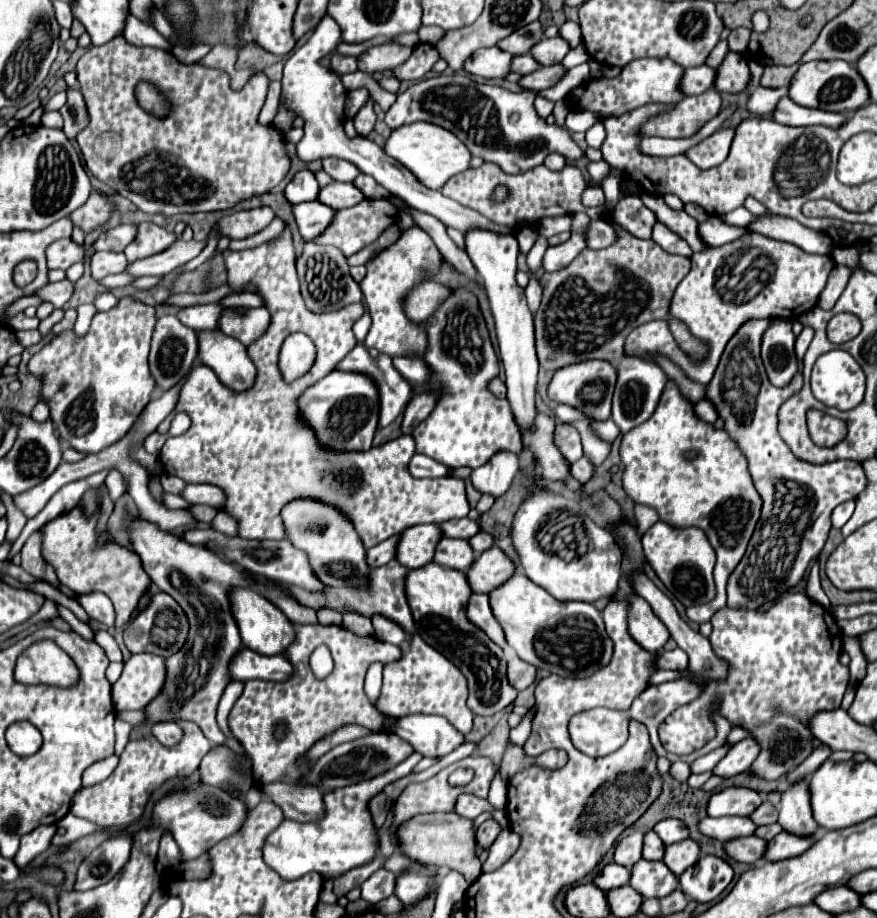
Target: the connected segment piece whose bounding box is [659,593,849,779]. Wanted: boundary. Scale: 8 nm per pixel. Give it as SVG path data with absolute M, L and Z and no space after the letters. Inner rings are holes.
M787 593L781 599L757 611L723 607L711 617L711 625L713 625L713 633L709 635L709 641L713 645L713 651L725 661L729 661L731 673L725 681L705 683L705 693L701 693L697 701L691 701L689 705L683 705L681 709L673 711L659 727L661 743L669 753L675 755L689 755L701 749L707 741L713 739L715 723L711 721L711 709L717 703L719 715L729 719L731 725L745 727L749 731L757 729L757 737L761 739L763 747L761 747L761 755L751 765L751 771L763 779L777 779L779 775L801 765L801 761L805 761L805 757L813 749L811 745L813 737L809 737L809 729L805 729L805 721L809 721L809 717L817 711L837 709L841 705L849 681L849 669L839 663L839 655L843 649L843 633L835 617L825 607L811 601L803 593ZM784 731L795 734L795 745L773 744L781 740L779 734Z

